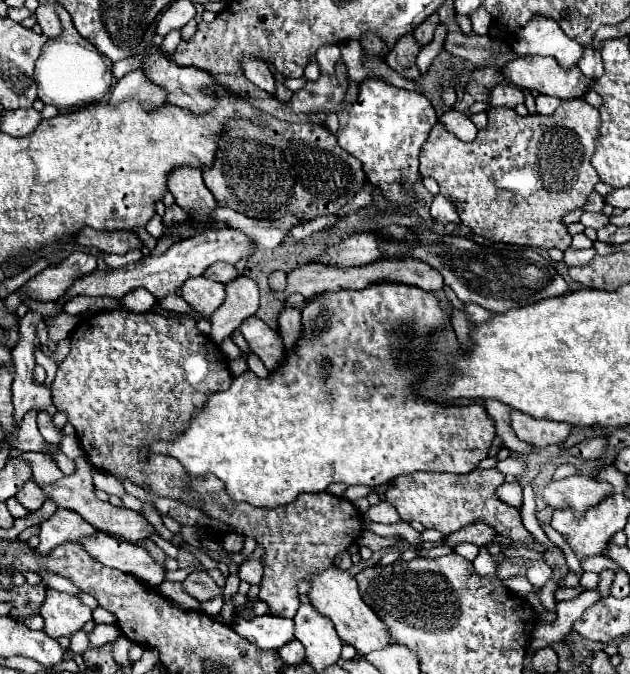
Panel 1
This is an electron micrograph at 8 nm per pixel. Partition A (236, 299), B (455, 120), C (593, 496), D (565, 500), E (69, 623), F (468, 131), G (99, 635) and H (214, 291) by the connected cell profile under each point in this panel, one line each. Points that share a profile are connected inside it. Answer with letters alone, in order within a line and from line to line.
A
B F
C D
E
G
H

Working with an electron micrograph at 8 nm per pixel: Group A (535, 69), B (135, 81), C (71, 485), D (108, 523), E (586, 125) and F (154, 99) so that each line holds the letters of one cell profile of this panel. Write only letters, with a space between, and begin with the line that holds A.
A
B F
C D
E

